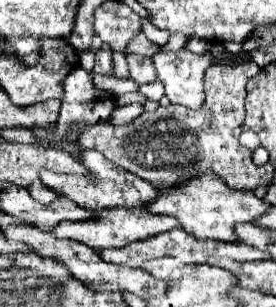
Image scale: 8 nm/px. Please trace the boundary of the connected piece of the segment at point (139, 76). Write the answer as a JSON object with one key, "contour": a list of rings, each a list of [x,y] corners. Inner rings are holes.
{"contour":[[[127,55],[127,65],[129,65],[129,77],[135,83],[153,83],[155,81],[155,69],[151,67],[151,57],[141,57],[141,55]]]}

